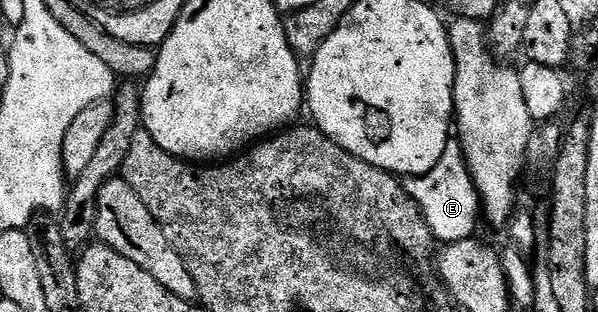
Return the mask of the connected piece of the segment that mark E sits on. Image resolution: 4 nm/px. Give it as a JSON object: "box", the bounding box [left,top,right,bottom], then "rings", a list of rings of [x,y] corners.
{"box":[404,143,483,245],"rings":[[[449,143],[447,150],[443,150],[443,158],[439,158],[439,162],[435,162],[435,166],[427,170],[427,174],[410,176],[404,181],[404,185],[406,192],[419,206],[427,226],[433,231],[434,241],[447,245],[474,239],[477,216],[479,220],[483,209],[460,143]]]}

